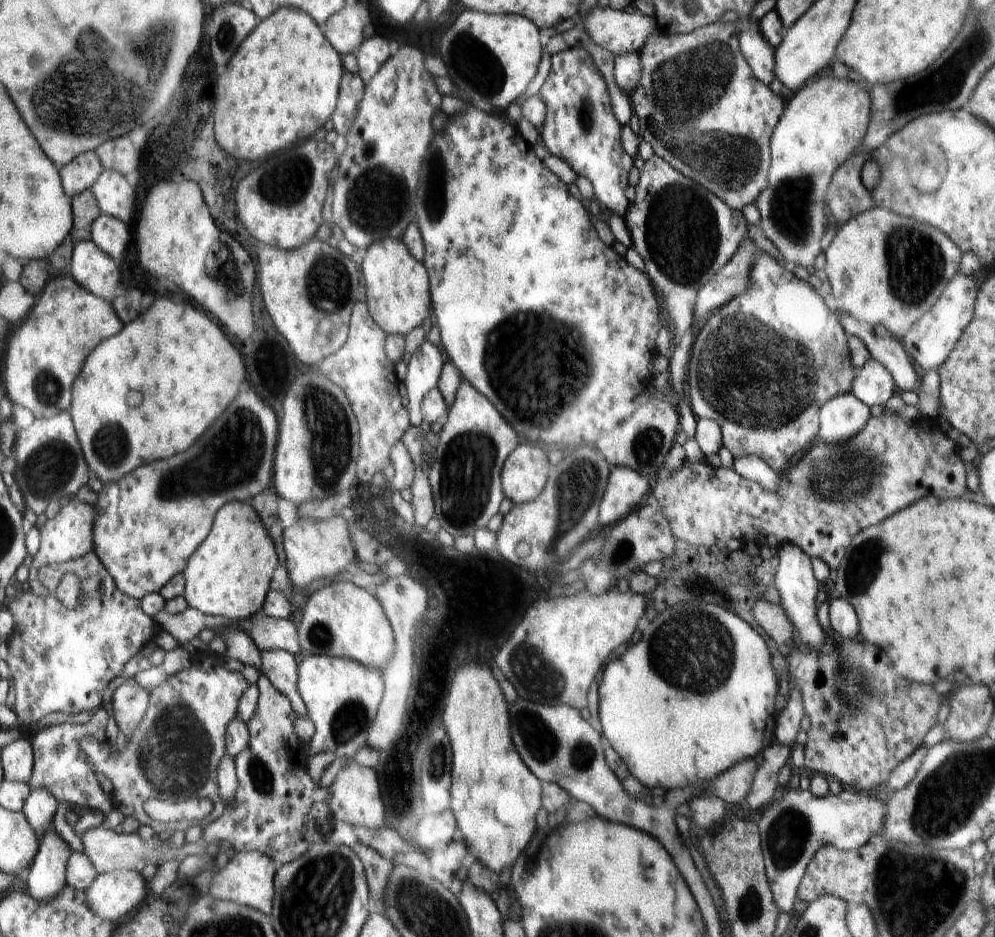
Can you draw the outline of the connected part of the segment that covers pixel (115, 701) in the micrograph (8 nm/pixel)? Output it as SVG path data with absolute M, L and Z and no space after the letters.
M126 678L124 682L116 688L114 696L112 696L112 708L114 709L114 717L118 723L118 729L127 738L130 738L138 726L138 722L142 720L144 712L148 710L147 691L140 686L138 678Z

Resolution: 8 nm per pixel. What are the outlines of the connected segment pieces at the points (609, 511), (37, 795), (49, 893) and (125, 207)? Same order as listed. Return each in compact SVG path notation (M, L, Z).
M614 466L609 470L609 478L604 497L600 504L600 524L607 531L618 520L626 518L632 510L644 503L648 492L648 480L628 466Z
M34 788L31 790L30 798L24 804L23 814L28 824L40 835L40 828L46 828L52 822L52 816L56 812L56 797L48 788Z
M56 832L41 838L39 852L24 880L25 890L36 900L54 900L67 887L67 865L72 849Z
M103 168L91 190L101 213L114 216L117 220L124 220L124 224L132 220L134 190L122 178L122 174Z

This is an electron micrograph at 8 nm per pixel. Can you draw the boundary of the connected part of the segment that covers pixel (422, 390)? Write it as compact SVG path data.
M429 341L424 342L414 354L406 358L407 372L404 385L408 392L408 409L410 424L420 427L422 416L420 404L422 398L437 387L443 370L444 360L438 348Z

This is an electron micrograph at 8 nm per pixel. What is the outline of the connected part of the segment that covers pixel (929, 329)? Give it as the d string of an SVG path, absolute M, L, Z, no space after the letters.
M958 272L950 284L944 288L944 292L939 296L938 301L928 312L926 312L917 322L912 324L912 328L906 332L906 336L901 339L904 351L911 361L919 369L926 372L937 370L950 356L956 342L960 339L964 328L972 320L974 314L974 300L978 296L978 282L967 276L964 272Z

